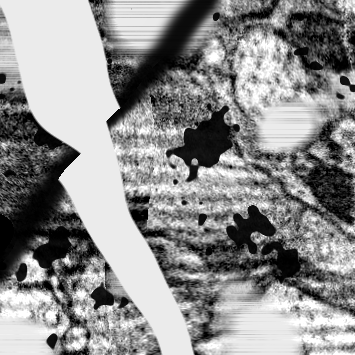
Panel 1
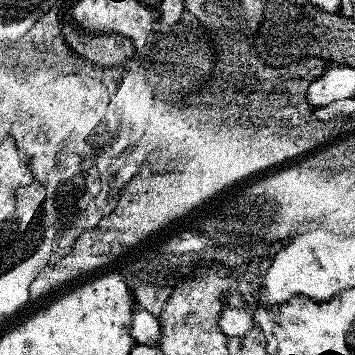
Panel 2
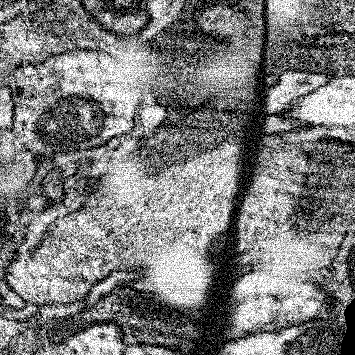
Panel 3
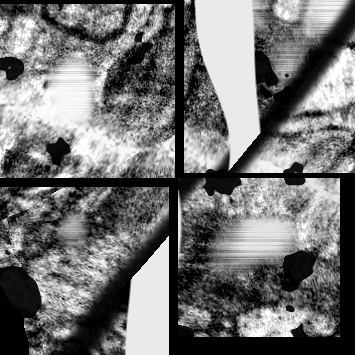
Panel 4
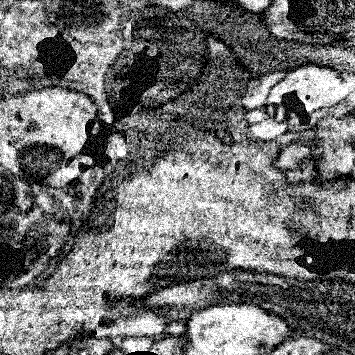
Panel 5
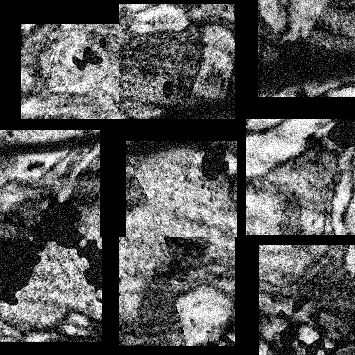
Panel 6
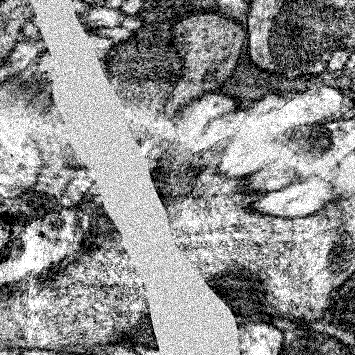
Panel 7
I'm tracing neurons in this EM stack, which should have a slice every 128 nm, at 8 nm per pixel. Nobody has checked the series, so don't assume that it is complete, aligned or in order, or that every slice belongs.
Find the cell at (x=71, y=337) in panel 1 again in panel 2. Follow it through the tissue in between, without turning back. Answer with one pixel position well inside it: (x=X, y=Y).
(x=233, y=322)

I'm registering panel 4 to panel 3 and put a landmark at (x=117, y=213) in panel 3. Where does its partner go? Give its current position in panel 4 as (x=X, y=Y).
(x=126, y=244)

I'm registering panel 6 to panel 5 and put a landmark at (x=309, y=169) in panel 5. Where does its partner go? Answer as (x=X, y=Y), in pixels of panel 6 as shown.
(x=288, y=132)

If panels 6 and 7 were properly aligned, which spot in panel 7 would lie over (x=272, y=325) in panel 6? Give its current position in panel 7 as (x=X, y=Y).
(x=313, y=353)

